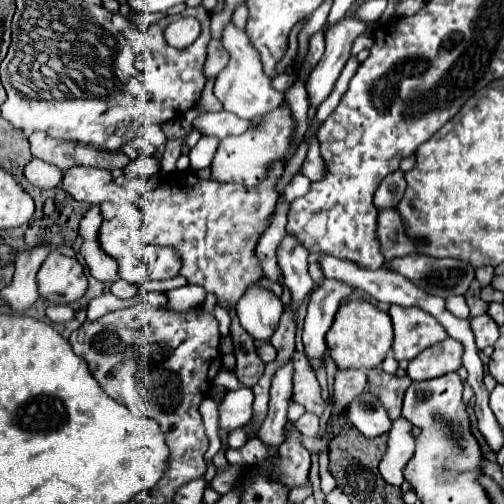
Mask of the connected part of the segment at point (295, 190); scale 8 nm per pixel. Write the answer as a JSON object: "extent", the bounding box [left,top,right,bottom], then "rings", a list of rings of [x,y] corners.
{"extent":[284,172,312,202],"rings":[[[298,172],[298,174],[290,180],[290,184],[284,188],[284,196],[286,196],[286,200],[292,202],[292,200],[304,196],[304,194],[308,192],[310,184],[312,184],[312,180],[310,180],[308,176],[304,176],[302,172]]]}

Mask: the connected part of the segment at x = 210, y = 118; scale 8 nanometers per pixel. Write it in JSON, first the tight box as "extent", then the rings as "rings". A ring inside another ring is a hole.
{"extent":[194,110,256,140],"rings":[[[226,110],[206,112],[204,116],[198,116],[194,120],[194,128],[198,128],[202,134],[210,134],[220,140],[228,136],[240,136],[252,126],[256,126],[256,120],[240,120],[236,114],[226,112]]]}

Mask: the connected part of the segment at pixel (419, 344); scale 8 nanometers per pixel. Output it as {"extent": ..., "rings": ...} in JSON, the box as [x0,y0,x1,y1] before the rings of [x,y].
{"extent":[388,304,448,360],"rings":[[[392,304],[388,310],[394,324],[394,344],[392,352],[396,360],[412,360],[424,348],[444,340],[448,334],[444,326],[428,312],[418,306],[398,306]]]}

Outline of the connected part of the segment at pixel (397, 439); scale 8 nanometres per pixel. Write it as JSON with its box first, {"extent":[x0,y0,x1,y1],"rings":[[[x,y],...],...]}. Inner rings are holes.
{"extent":[380,416,416,486],"rings":[[[400,416],[388,434],[388,450],[380,462],[380,474],[392,486],[400,486],[404,482],[404,468],[414,456],[416,438],[412,428],[412,422]]]}

